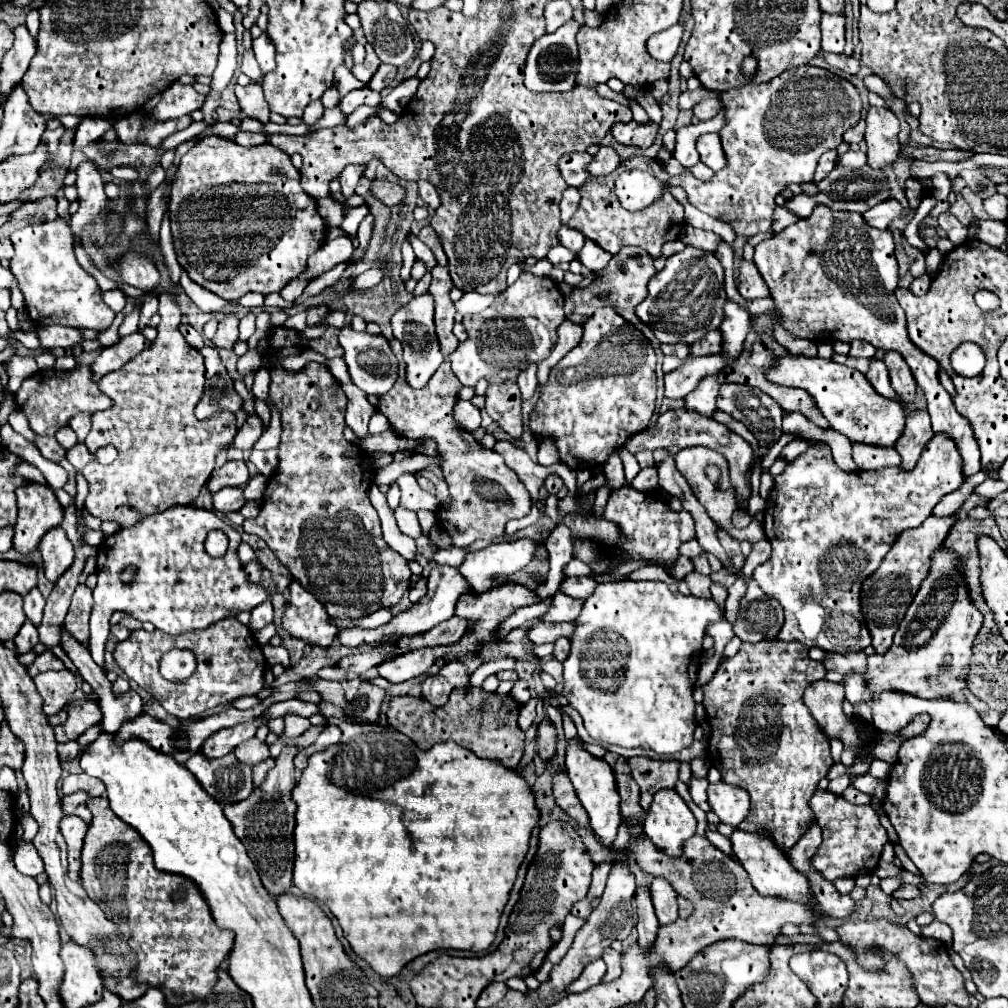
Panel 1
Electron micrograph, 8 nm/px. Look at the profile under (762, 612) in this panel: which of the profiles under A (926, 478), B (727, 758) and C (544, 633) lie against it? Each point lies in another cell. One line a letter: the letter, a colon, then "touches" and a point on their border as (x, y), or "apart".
A: touches (775, 600)
B: touches (752, 642)
C: apart

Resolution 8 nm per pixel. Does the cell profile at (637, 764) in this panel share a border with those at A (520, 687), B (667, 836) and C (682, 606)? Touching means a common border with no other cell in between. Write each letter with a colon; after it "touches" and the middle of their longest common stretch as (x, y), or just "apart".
A: apart
B: touches (655, 792)
C: touches (667, 756)

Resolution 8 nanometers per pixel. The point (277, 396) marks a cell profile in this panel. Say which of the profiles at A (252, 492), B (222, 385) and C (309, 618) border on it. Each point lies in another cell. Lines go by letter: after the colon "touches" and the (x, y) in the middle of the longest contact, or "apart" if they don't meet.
A: touches (265, 489)
B: apart
C: touches (314, 595)

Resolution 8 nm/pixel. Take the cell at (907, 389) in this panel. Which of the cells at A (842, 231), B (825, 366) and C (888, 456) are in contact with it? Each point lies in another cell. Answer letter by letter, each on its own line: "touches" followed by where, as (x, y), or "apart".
A: touches (906, 363)
B: touches (901, 403)
C: apart

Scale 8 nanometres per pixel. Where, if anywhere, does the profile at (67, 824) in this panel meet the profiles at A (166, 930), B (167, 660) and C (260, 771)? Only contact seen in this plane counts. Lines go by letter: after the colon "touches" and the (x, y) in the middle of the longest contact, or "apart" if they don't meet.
A: touches (82, 848)
B: apart
C: apart

